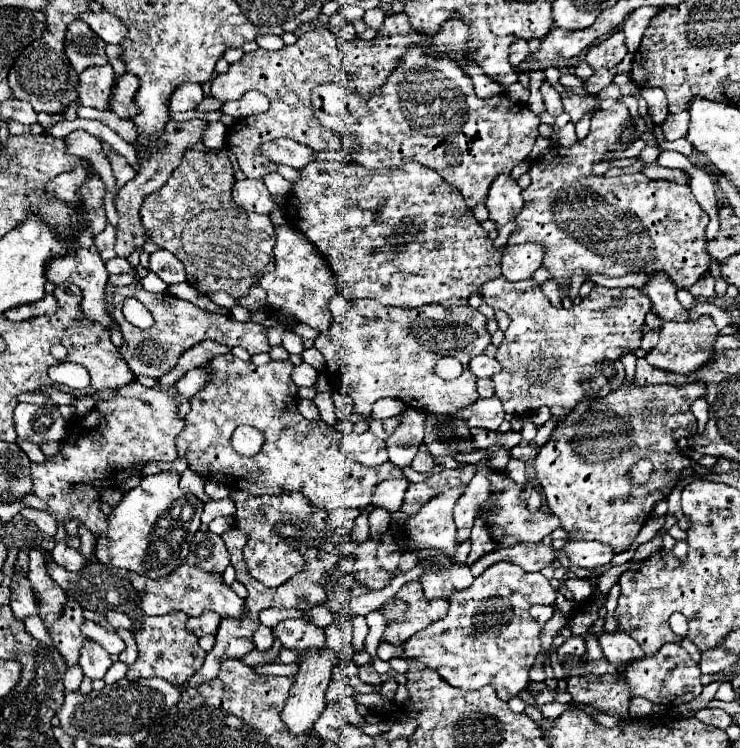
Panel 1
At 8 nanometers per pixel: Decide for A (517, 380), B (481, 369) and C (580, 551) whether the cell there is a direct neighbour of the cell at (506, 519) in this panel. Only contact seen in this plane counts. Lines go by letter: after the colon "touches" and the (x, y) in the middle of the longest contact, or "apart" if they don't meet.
A: apart
B: apart
C: apart

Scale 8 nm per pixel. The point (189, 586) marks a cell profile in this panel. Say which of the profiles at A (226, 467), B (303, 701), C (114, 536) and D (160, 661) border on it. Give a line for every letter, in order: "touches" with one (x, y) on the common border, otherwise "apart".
A: apart
B: apart
C: touches (156, 578)
D: touches (166, 614)

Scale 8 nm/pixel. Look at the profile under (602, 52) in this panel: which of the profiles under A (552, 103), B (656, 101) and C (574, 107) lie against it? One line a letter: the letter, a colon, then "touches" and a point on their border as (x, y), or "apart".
A: apart
B: apart
C: apart

